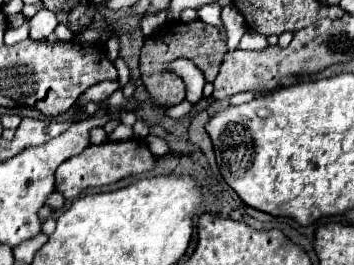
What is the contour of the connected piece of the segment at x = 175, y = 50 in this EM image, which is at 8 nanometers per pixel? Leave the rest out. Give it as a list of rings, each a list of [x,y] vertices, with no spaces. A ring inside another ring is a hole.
[[[195,20],[191,23],[175,21],[175,23],[165,23],[161,29],[157,29],[153,35],[147,37],[143,49],[141,49],[141,81],[145,89],[151,95],[151,101],[155,107],[169,109],[185,99],[185,85],[183,79],[177,77],[175,73],[167,71],[167,65],[175,59],[191,59],[203,73],[207,81],[215,81],[219,65],[223,61],[223,55],[227,52],[226,39],[220,34],[217,27],[205,24],[201,20]],[[199,25],[199,27],[197,27]]]

